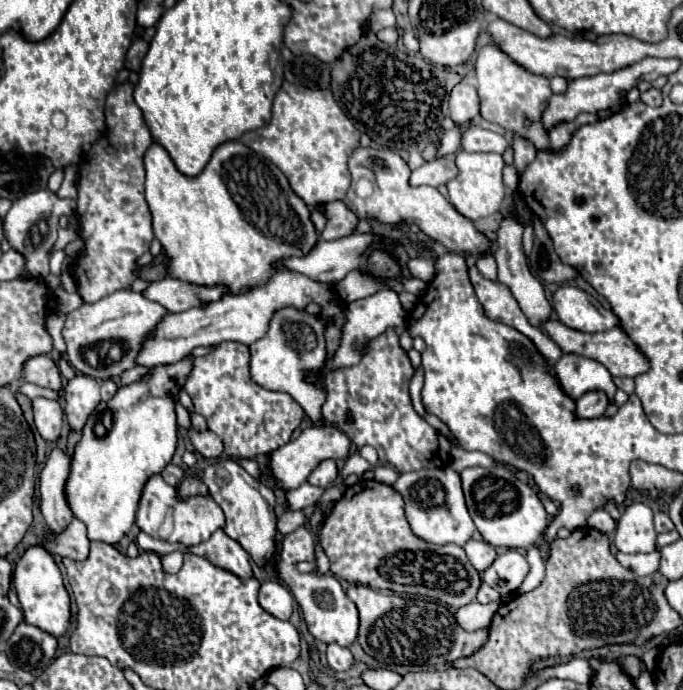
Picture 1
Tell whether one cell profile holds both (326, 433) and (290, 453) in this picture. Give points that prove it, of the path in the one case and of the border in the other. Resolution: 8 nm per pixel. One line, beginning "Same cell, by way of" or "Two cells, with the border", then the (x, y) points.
Same cell, by way of (310, 449)

